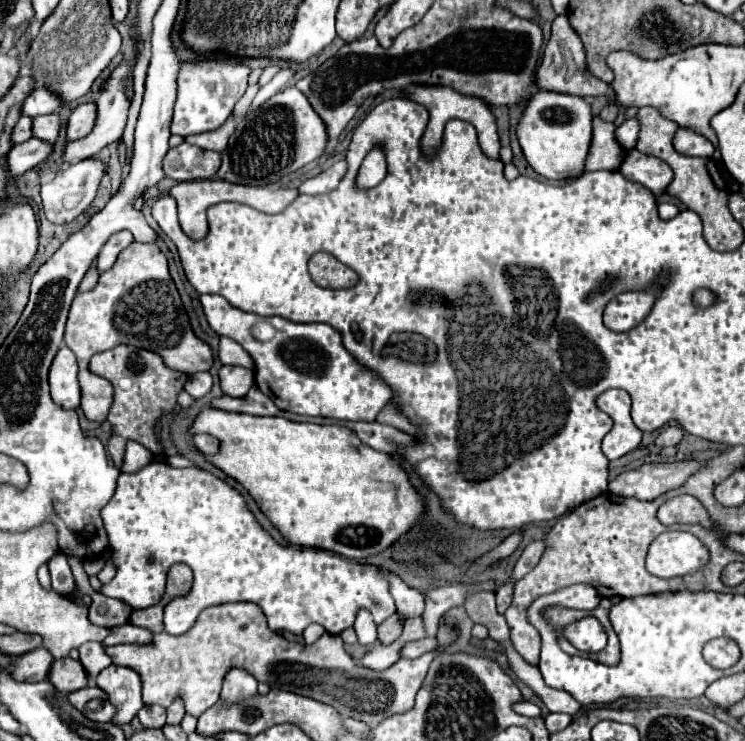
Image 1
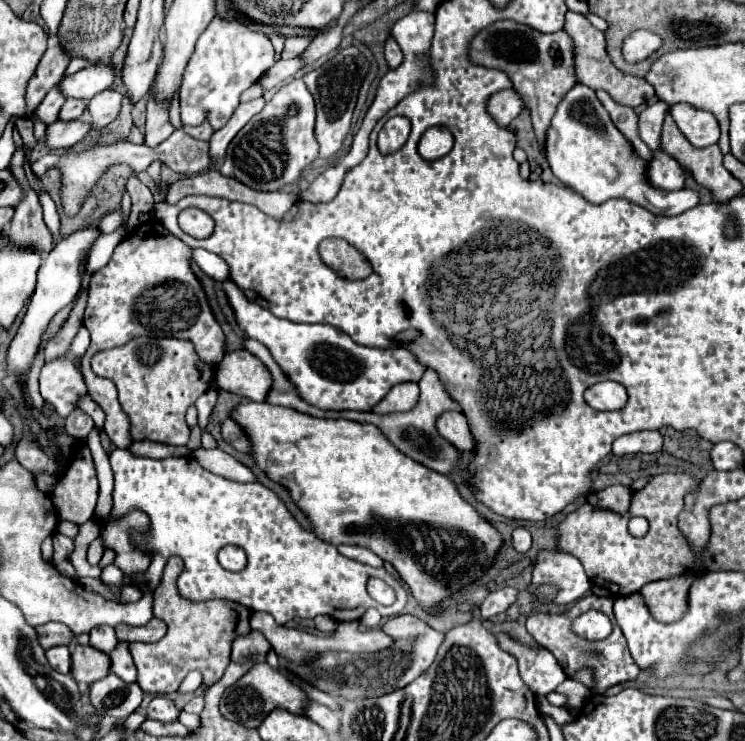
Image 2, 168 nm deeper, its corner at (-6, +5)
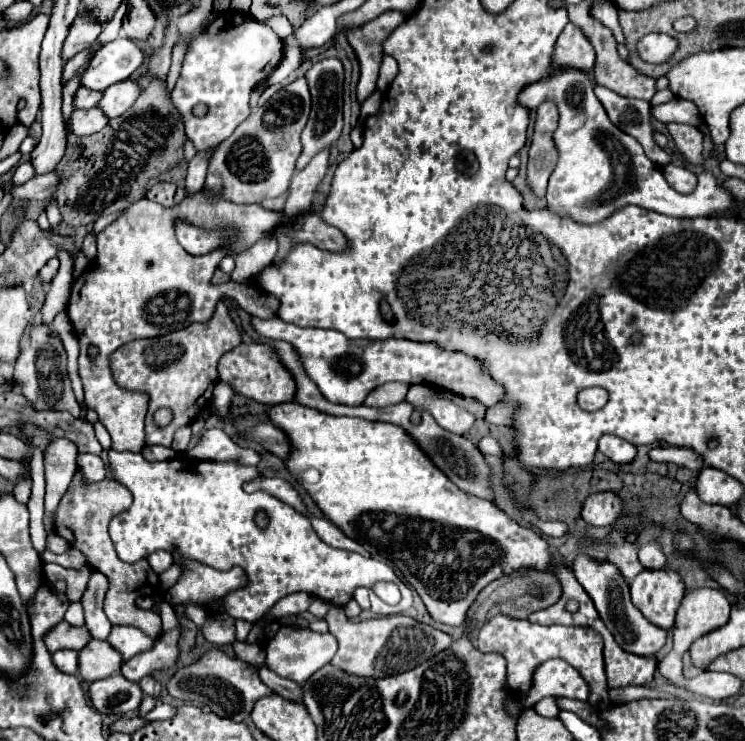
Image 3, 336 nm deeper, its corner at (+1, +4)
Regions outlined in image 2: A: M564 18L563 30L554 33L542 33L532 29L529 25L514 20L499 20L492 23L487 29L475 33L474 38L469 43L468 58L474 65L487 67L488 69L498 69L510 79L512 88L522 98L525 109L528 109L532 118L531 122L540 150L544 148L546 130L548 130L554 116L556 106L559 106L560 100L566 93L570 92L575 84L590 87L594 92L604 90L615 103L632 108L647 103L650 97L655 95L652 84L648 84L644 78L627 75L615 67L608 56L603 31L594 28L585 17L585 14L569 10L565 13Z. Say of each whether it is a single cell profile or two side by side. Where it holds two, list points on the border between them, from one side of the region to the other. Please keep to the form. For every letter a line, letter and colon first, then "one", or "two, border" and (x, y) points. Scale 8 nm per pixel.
A: two, border (562, 30), (568, 34), (572, 41), (573, 68), (577, 83)

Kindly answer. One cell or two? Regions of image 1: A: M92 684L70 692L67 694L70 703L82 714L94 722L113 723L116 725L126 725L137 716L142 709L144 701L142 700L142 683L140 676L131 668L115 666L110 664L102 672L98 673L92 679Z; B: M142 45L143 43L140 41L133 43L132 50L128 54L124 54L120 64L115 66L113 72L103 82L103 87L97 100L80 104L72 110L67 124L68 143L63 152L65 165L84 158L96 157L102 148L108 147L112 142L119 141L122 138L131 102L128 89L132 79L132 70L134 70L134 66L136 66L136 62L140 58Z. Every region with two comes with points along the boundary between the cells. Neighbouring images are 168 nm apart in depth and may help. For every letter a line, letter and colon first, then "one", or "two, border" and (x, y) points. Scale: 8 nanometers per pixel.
A: two, border (92, 683), (105, 693), (116, 708), (111, 722)
B: two, border (95, 101), (96, 116), (91, 131), (84, 136), (68, 141)

